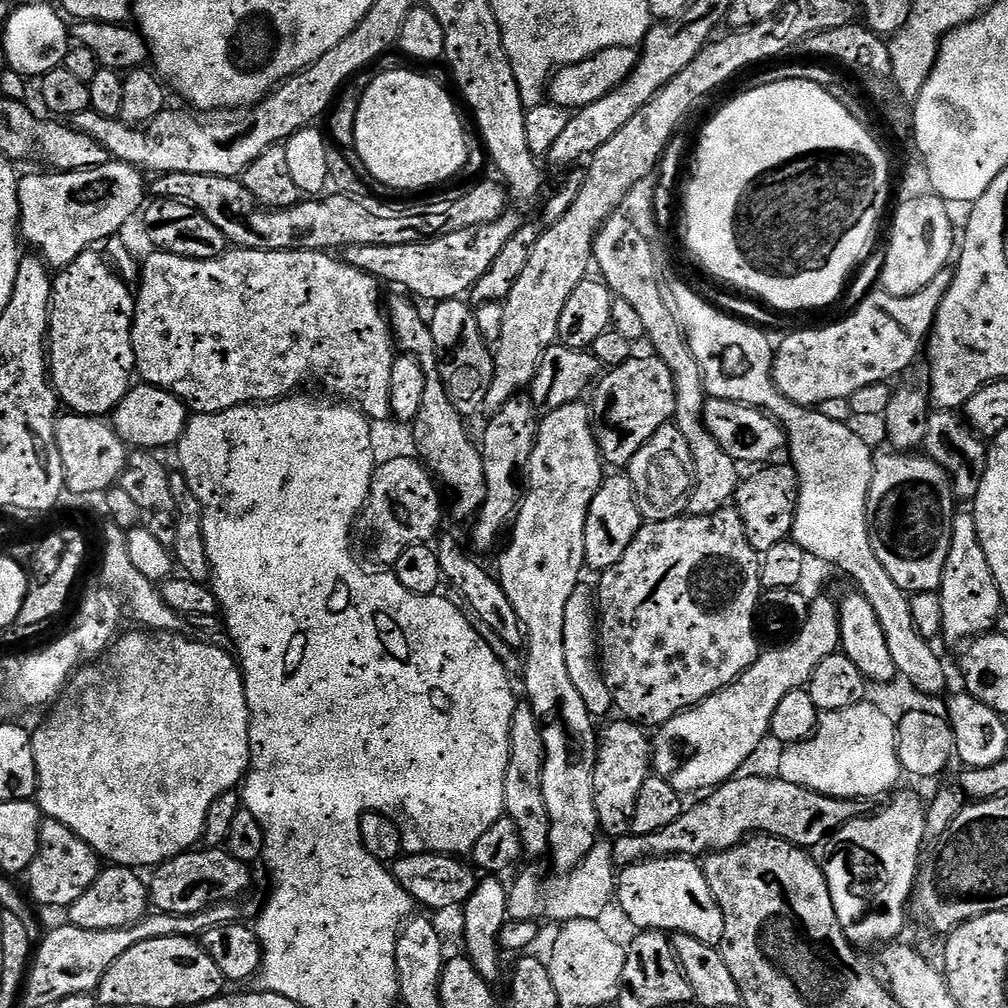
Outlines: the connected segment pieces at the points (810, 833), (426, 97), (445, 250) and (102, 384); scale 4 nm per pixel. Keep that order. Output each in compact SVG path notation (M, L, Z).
M737 775L727 780L719 788L711 789L703 797L701 804L685 807L684 812L670 826L662 826L662 830L654 830L654 834L642 834L641 836L626 835L615 837L611 841L612 861L621 869L629 868L631 864L637 864L643 860L651 860L661 856L683 856L685 858L704 858L714 852L725 852L734 846L738 846L749 836L763 834L765 836L777 836L799 848L812 850L815 844L820 844L829 839L839 828L857 819L861 815L861 801L843 800L827 796L821 792L815 792L809 788L798 786L794 782L786 782L779 778L771 780L768 776L744 776Z
M384 72L381 76L373 75L372 85L364 89L358 106L354 152L360 155L365 170L378 183L388 188L401 188L404 192L416 192L419 188L432 188L463 170L468 160L468 136L455 102L438 81L416 72Z
M506 210L494 222L486 222L477 228L454 230L454 234L442 234L432 240L402 246L354 246L343 249L343 263L354 266L376 277L385 285L397 284L397 289L407 290L413 297L439 302L467 297L472 287L494 266L498 254L502 254L506 242L518 234L522 217L513 210Z
M89 250L78 254L74 262L70 262L64 268L55 273L52 281L52 313L48 323L48 375L52 382L52 389L55 390L59 403L64 404L69 413L78 416L99 416L107 417L116 411L116 407L122 402L122 398L133 387L134 377L137 375L136 359L134 358L134 346L132 345L132 320L136 316L136 298L129 281L124 280L110 263L107 255L100 250Z

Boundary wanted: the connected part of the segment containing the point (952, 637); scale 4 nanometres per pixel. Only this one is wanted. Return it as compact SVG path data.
M957 511L953 519L950 554L946 554L946 570L942 570L939 593L942 602L943 639L948 639L952 644L963 645L997 627L1002 615L998 582L990 570L990 562L986 562L986 550L982 550L982 542L978 542L978 526L971 511Z

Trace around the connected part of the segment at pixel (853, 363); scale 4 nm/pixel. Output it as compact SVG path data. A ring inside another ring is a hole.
M951 267L943 268L938 274L934 274L934 282L930 282L930 286L918 290L918 294L914 294L913 296L895 296L889 292L877 290L877 292L870 293L869 296L857 306L856 313L854 313L853 316L848 316L845 320L838 321L837 324L828 324L825 328L808 328L805 332L796 332L793 336L786 337L775 349L772 362L772 381L776 383L776 389L786 398L790 398L790 402L801 404L804 408L812 408L827 400L846 400L849 396L854 394L854 390L862 390L862 386L874 386L875 384L891 381L893 379L891 376L896 376L899 372L906 371L907 368L915 362L916 355L918 355L919 352L921 355L922 349L925 347L926 341L931 333L932 324L936 320L938 306L946 294L946 290L950 290L950 286L952 285L952 273L953 269Z

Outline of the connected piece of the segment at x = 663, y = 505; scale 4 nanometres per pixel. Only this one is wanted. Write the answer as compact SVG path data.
M669 422L658 429L656 435L634 454L626 466L626 474L634 486L636 505L645 521L672 520L688 511L688 499L696 483L694 462L690 458L690 446L675 423Z

